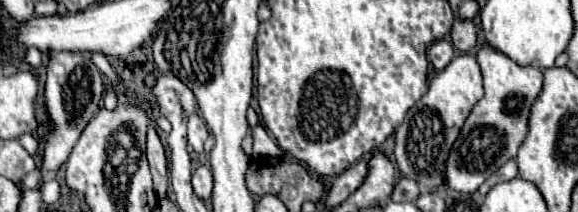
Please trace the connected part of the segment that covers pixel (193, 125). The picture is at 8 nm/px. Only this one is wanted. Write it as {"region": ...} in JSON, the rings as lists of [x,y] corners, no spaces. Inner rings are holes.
{"region":[[[194,113],[188,117],[188,143],[194,147],[196,153],[204,153],[204,141],[208,139],[208,127],[204,121]]]}

